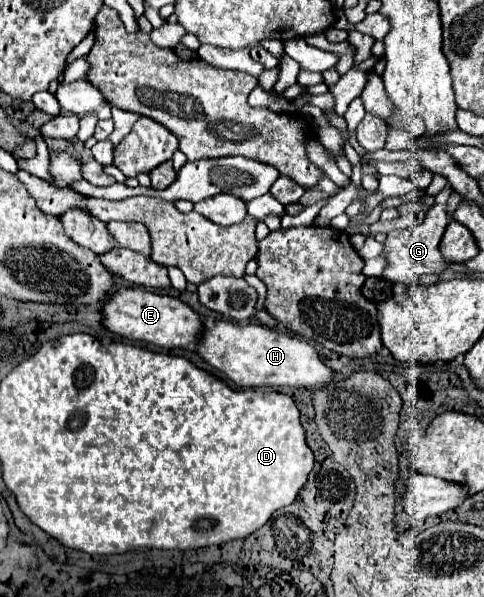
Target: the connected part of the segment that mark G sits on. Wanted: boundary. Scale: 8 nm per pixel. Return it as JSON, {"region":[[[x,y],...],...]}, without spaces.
{"region":[[[445,185],[445,189],[441,189],[435,195],[435,205],[427,211],[421,225],[407,227],[407,229],[395,229],[387,234],[382,252],[389,259],[389,267],[383,273],[383,277],[387,281],[405,283],[407,287],[413,287],[413,281],[417,277],[421,277],[425,273],[441,273],[447,267],[447,261],[443,259],[443,255],[439,251],[439,241],[441,241],[441,235],[445,233],[445,225],[449,223],[447,213],[445,213],[449,195],[451,195],[451,185]]]}

